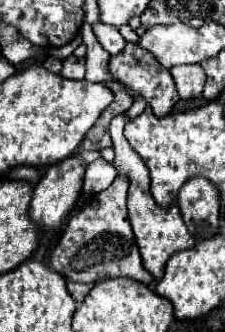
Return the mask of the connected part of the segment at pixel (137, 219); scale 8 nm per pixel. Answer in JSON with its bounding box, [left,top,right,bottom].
[109,114,195,280]

